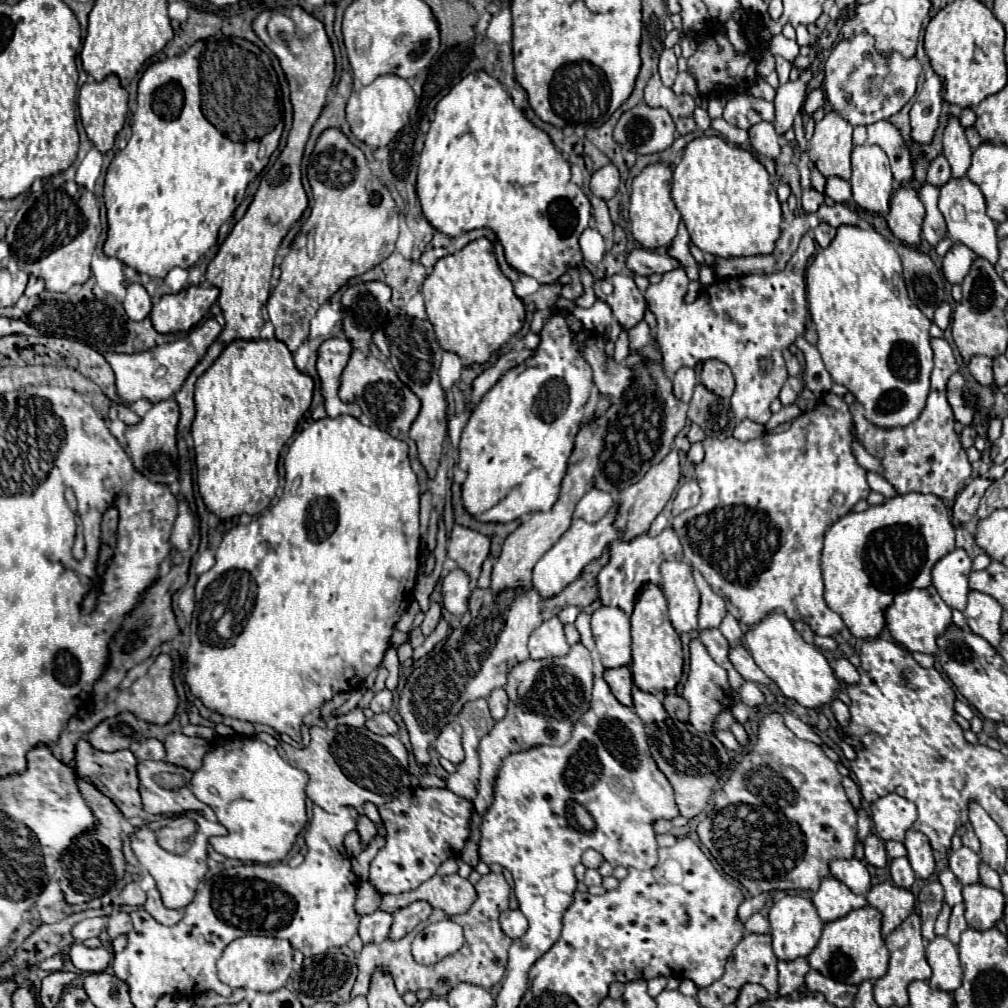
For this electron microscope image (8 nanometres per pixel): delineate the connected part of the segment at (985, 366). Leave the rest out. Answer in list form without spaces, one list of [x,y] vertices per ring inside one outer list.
[[[973,356],[969,362],[969,372],[981,386],[995,386],[993,360],[987,356]]]

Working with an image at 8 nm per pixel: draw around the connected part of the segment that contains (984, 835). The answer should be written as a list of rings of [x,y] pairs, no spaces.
[[[971,802],[969,820],[977,838],[981,840],[981,860],[989,864],[995,872],[1003,874],[1007,860],[1007,836],[979,804]]]

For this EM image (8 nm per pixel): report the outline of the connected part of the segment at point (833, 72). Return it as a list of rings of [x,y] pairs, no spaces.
[[[869,34],[853,36],[851,40],[841,40],[825,62],[825,82],[823,90],[837,114],[841,114],[851,126],[869,126],[879,120],[887,120],[897,114],[915,94],[917,78],[921,74],[921,64],[917,58],[905,60],[899,54],[883,58],[873,46]]]

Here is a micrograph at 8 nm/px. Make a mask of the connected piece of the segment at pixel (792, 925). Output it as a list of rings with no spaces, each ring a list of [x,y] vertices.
[[[785,894],[777,898],[769,910],[769,924],[771,924],[771,936],[773,936],[773,952],[779,960],[795,960],[799,956],[807,956],[823,930],[823,920],[819,918],[813,902],[799,894]]]

